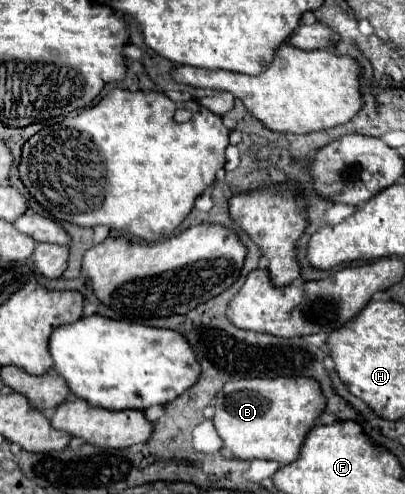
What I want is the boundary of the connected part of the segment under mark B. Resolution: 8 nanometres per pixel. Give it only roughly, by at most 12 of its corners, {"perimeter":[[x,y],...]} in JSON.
{"perimeter":[[311,377],[229,381],[213,425],[239,459],[287,465],[323,415]]}

